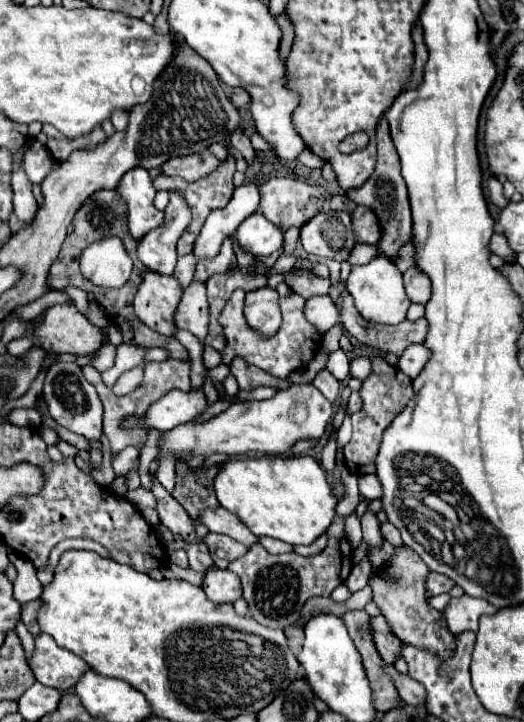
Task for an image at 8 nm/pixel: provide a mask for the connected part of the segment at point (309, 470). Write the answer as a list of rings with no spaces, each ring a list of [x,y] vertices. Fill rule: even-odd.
[[[245,457],[231,459],[221,465],[215,477],[215,493],[219,503],[235,513],[257,537],[273,537],[289,545],[311,545],[319,535],[323,535],[335,517],[337,497],[329,483],[327,473],[313,457]]]

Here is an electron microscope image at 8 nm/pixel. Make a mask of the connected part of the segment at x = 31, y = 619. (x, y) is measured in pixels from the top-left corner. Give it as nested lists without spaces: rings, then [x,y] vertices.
[[[31,601],[31,603],[25,603],[23,611],[21,611],[21,621],[25,623],[25,627],[29,629],[29,633],[33,637],[37,637],[41,633],[39,625],[37,625],[37,611],[39,611],[39,607],[41,607],[39,601]]]

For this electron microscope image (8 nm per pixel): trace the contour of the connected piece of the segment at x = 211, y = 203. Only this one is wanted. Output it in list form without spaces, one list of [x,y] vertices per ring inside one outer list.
[[[229,157],[229,161],[227,161],[227,163],[221,163],[215,173],[211,173],[211,175],[207,175],[207,177],[195,181],[195,183],[187,183],[187,181],[183,181],[181,177],[167,177],[167,175],[159,175],[157,179],[153,179],[153,187],[155,187],[157,191],[161,191],[161,189],[165,189],[165,191],[173,189],[173,191],[177,191],[179,195],[185,195],[191,211],[195,211],[195,217],[193,217],[191,225],[187,227],[187,231],[185,231],[185,233],[181,235],[181,239],[178,240],[177,253],[179,256],[186,255],[192,251],[200,230],[205,223],[205,219],[207,219],[207,215],[209,215],[213,209],[221,209],[221,207],[225,207],[225,205],[229,203],[229,199],[231,199],[231,195],[233,195],[233,189],[235,189],[235,187],[233,187],[233,173],[235,173],[235,159]]]

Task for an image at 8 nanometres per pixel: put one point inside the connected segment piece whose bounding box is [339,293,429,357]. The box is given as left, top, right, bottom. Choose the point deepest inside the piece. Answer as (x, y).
(386, 339)

